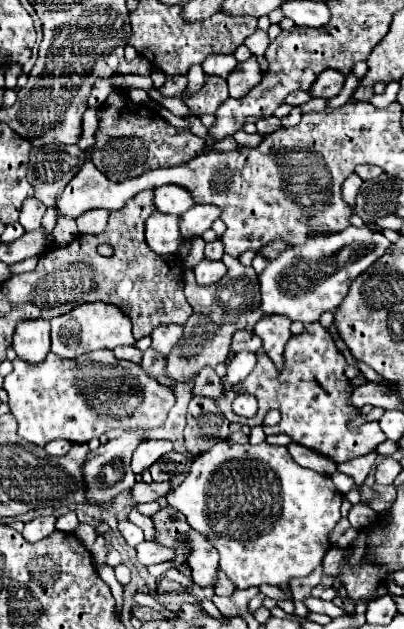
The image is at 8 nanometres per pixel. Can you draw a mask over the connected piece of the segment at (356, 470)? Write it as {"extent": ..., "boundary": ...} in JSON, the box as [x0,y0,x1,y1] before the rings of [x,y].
{"extent":[338,452,378,484],"boundary":[[[370,452],[370,454],[364,454],[360,458],[354,458],[354,460],[338,464],[338,470],[344,472],[344,474],[348,474],[348,476],[352,476],[356,480],[356,484],[362,484],[366,480],[366,476],[370,474],[376,458],[378,458],[378,454]]]}

